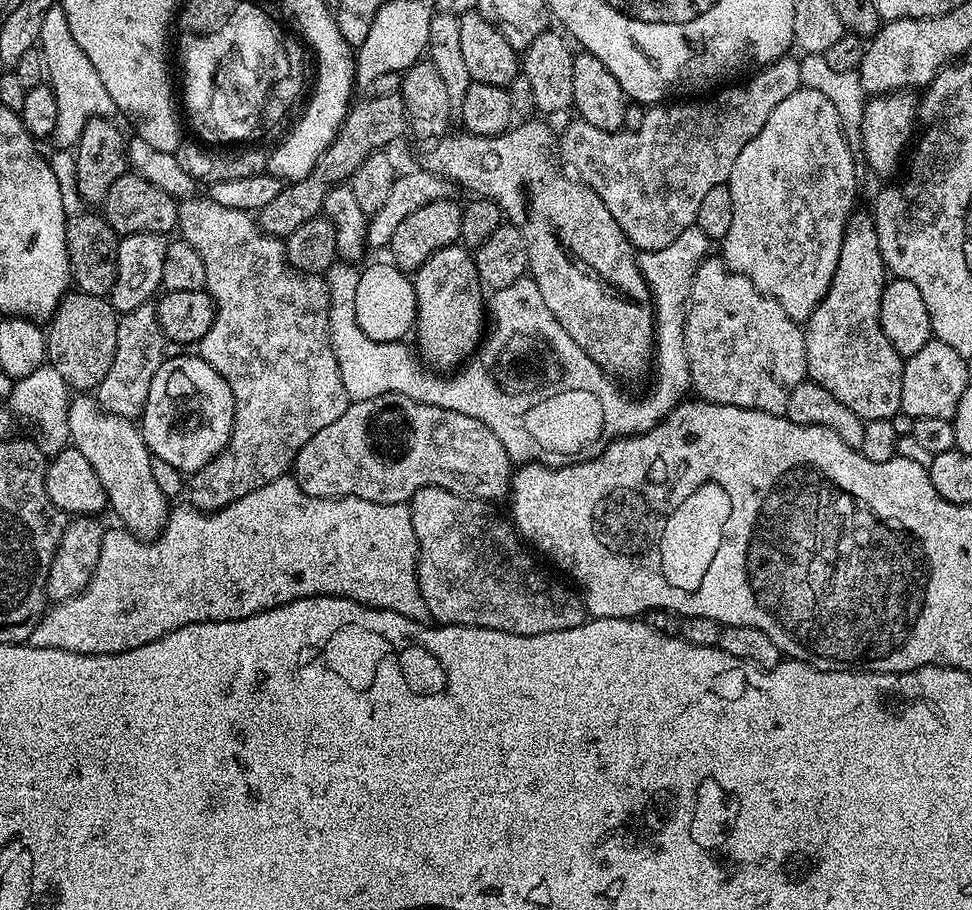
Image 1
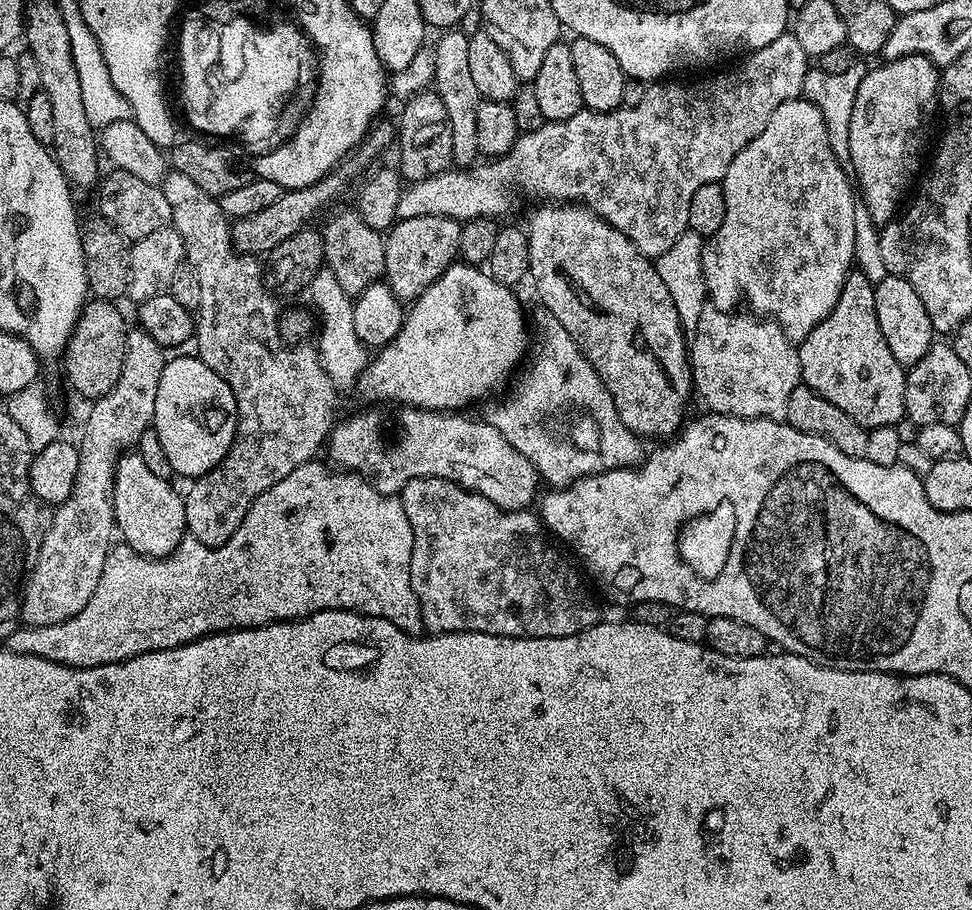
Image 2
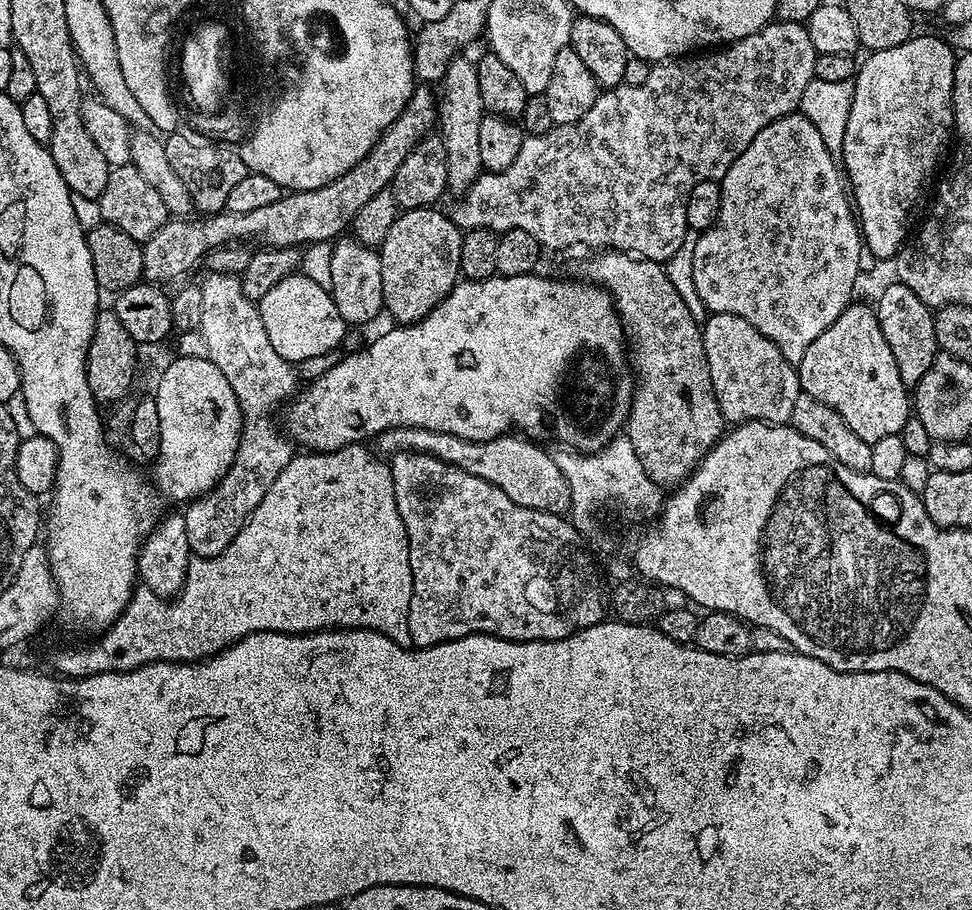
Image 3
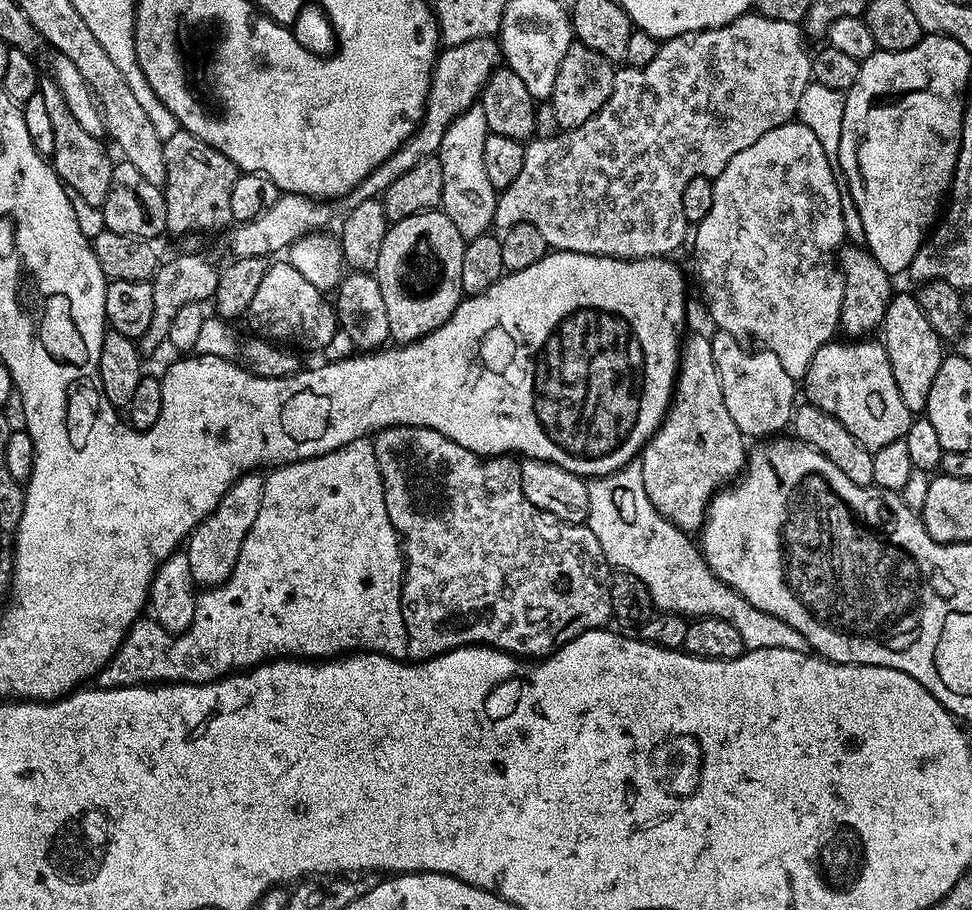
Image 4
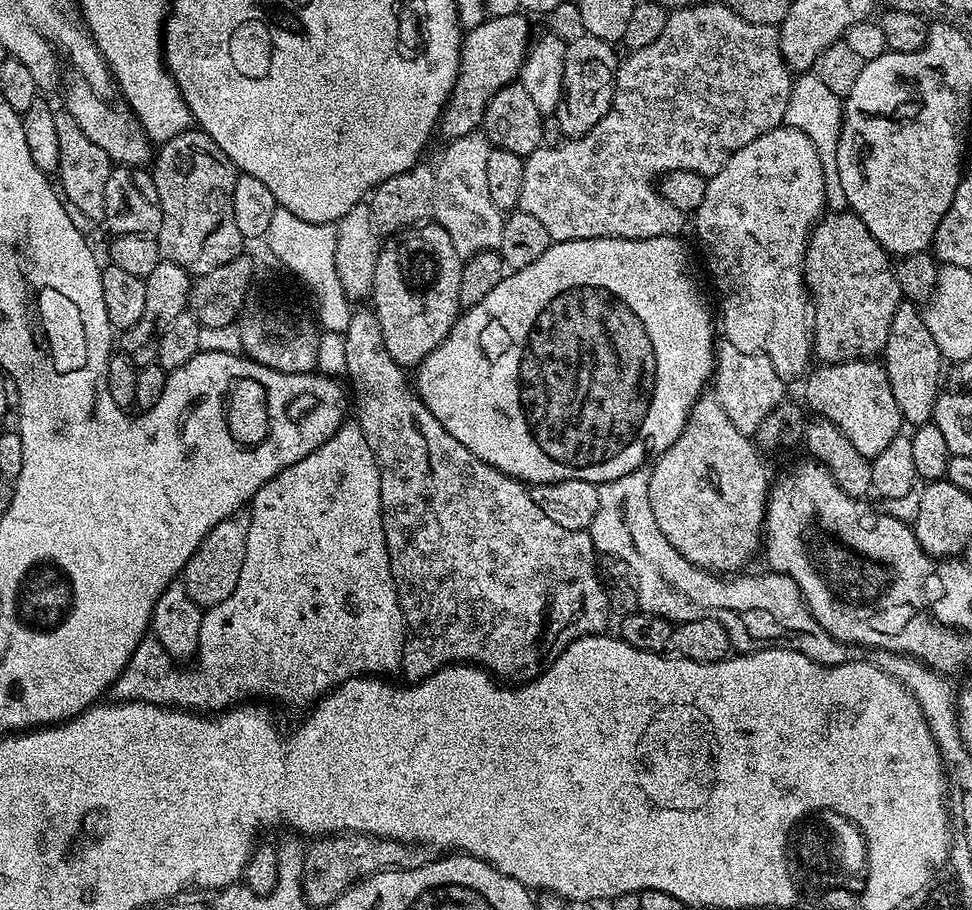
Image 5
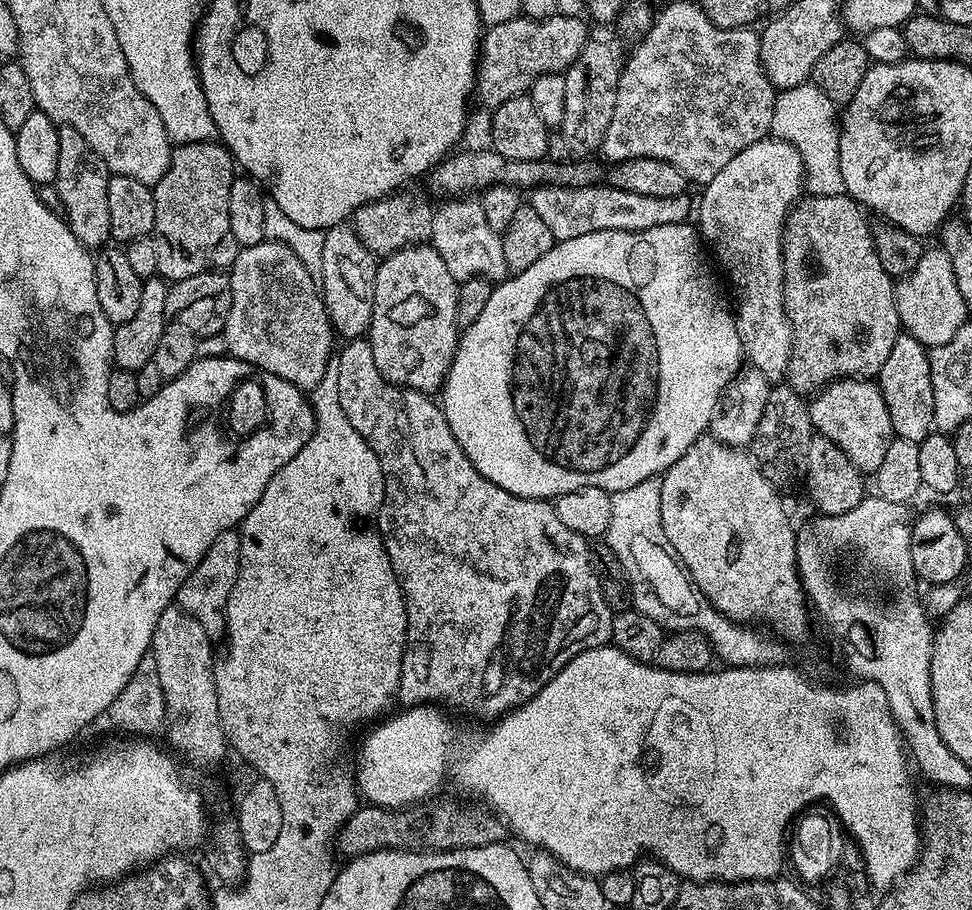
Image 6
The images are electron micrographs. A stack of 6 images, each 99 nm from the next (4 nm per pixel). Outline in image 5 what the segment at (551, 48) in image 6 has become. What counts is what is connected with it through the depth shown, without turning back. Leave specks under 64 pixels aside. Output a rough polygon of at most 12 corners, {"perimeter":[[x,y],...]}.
{"perimeter":[[529,17],[485,18],[463,33],[438,125],[451,142],[483,125],[519,77]]}

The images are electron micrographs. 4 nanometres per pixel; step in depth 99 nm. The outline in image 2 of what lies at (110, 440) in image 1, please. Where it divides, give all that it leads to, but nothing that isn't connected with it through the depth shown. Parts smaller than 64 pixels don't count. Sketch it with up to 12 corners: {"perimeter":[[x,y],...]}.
{"perimeter":[[136,450],[116,461],[119,539],[168,556],[186,535],[184,498]]}

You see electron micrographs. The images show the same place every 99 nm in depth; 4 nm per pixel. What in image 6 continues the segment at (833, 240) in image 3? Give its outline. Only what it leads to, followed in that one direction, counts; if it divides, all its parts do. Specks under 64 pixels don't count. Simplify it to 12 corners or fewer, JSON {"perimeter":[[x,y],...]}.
{"perimeter":[[758,140],[703,185],[744,355],[787,377],[784,223],[804,163]]}

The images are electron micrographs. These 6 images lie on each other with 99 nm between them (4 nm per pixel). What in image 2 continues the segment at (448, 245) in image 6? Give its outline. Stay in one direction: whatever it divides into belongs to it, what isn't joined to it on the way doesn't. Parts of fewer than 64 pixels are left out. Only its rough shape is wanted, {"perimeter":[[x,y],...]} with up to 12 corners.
{"perimeter":[[464,30],[439,33],[432,83],[446,109],[451,154],[460,166],[479,155],[480,95]]}

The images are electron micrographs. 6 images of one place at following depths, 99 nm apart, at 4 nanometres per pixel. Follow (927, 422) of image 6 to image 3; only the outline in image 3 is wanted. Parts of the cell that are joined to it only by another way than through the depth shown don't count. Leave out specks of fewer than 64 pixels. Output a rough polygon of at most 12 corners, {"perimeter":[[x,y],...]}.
{"perimeter":[[891,283],[874,307],[912,390],[938,355],[936,317],[910,286]]}

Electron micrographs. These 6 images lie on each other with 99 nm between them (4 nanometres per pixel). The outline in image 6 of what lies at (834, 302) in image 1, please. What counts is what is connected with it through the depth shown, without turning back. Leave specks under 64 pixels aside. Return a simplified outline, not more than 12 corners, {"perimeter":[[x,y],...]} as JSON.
{"perimeter":[[872,378],[811,397],[813,429],[875,474],[894,438]]}

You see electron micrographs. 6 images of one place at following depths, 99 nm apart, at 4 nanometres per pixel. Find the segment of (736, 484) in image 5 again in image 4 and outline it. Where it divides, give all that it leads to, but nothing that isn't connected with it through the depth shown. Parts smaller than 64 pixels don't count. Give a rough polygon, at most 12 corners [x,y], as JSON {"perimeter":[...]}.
{"perimeter":[[687,337],[638,460],[654,510],[695,533],[743,473],[711,339]]}

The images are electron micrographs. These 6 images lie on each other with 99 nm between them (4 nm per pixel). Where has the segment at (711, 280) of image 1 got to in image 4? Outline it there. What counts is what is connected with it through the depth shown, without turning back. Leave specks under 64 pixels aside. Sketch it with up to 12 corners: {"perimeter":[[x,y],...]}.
{"perimeter":[[710,339],[722,398],[746,438],[791,425],[797,381],[769,348]]}

